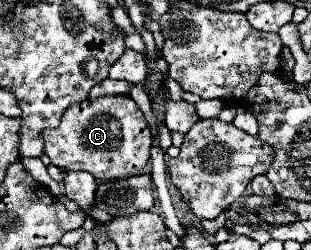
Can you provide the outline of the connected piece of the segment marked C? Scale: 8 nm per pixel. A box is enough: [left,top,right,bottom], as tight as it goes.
[42,95,152,179]

